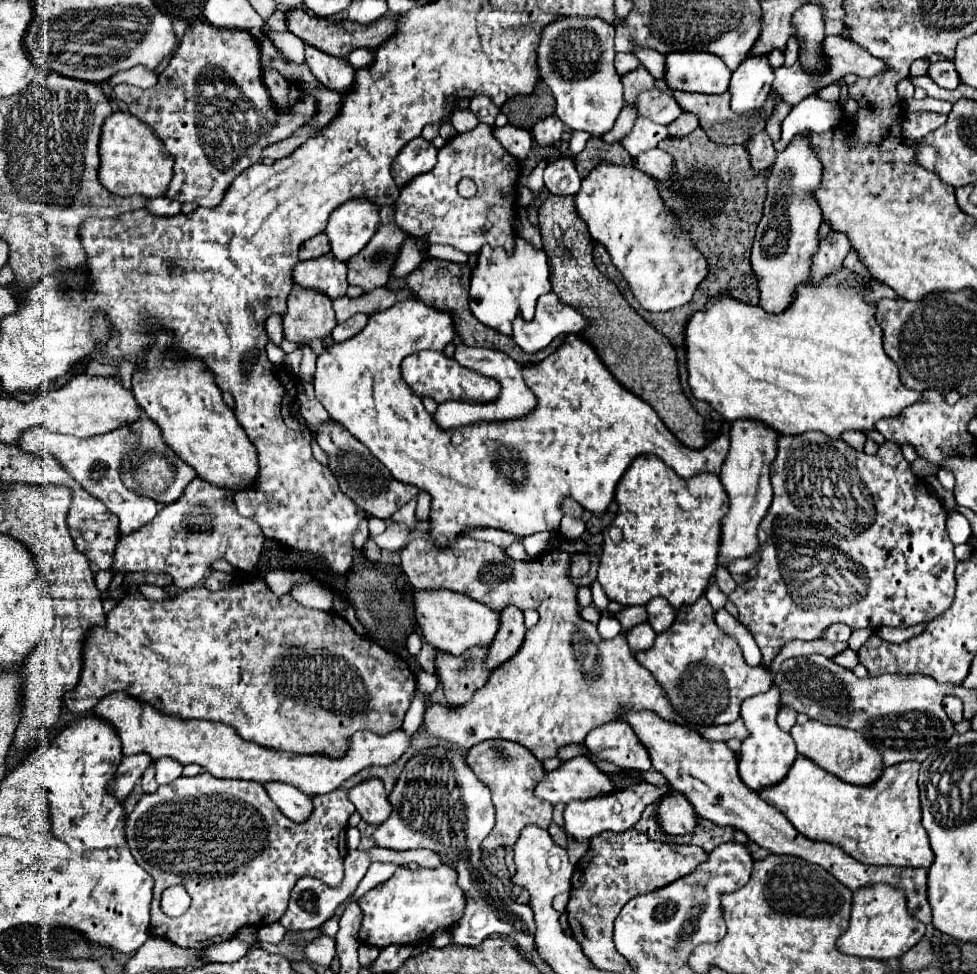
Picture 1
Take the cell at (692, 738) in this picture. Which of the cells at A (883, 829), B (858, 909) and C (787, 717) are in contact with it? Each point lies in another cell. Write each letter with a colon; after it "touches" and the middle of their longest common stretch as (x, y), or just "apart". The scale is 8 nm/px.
A: touches (832, 843)
B: touches (904, 897)
C: apart

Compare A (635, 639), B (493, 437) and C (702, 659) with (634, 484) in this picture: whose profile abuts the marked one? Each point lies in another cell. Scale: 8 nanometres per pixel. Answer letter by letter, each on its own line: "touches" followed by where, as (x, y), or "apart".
A: apart
B: touches (666, 465)
C: touches (689, 604)

